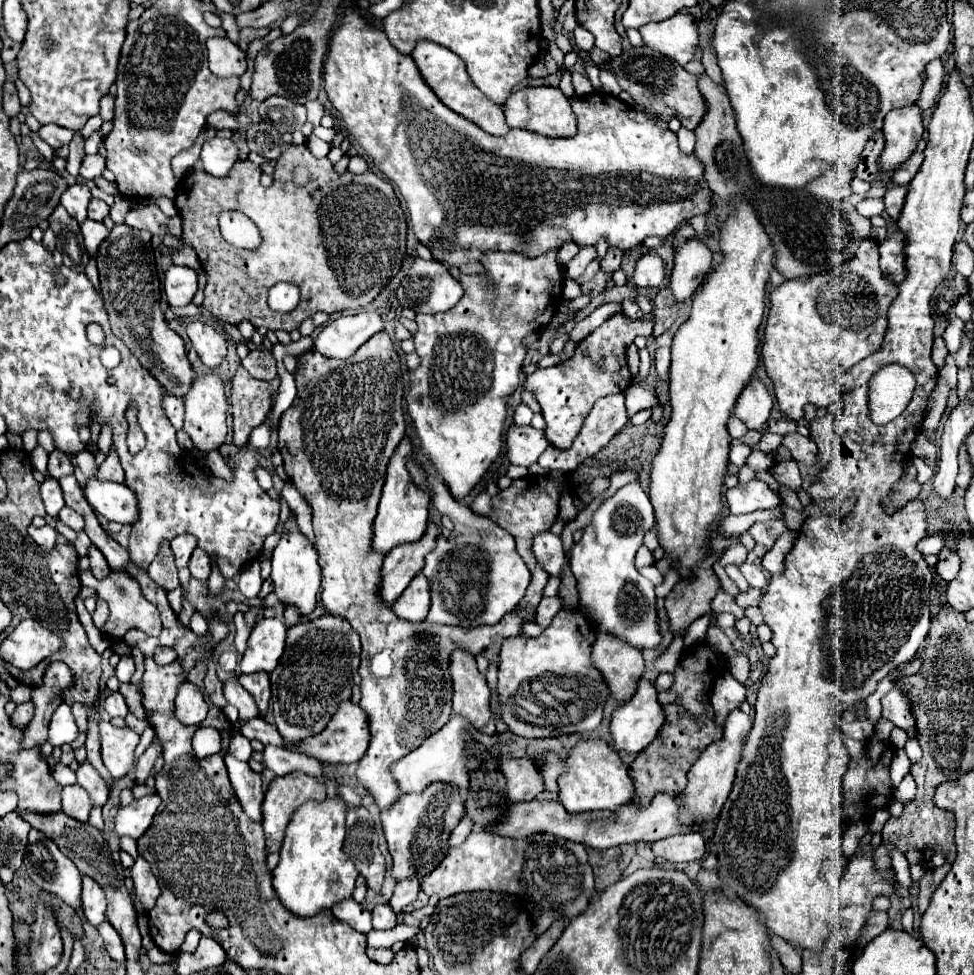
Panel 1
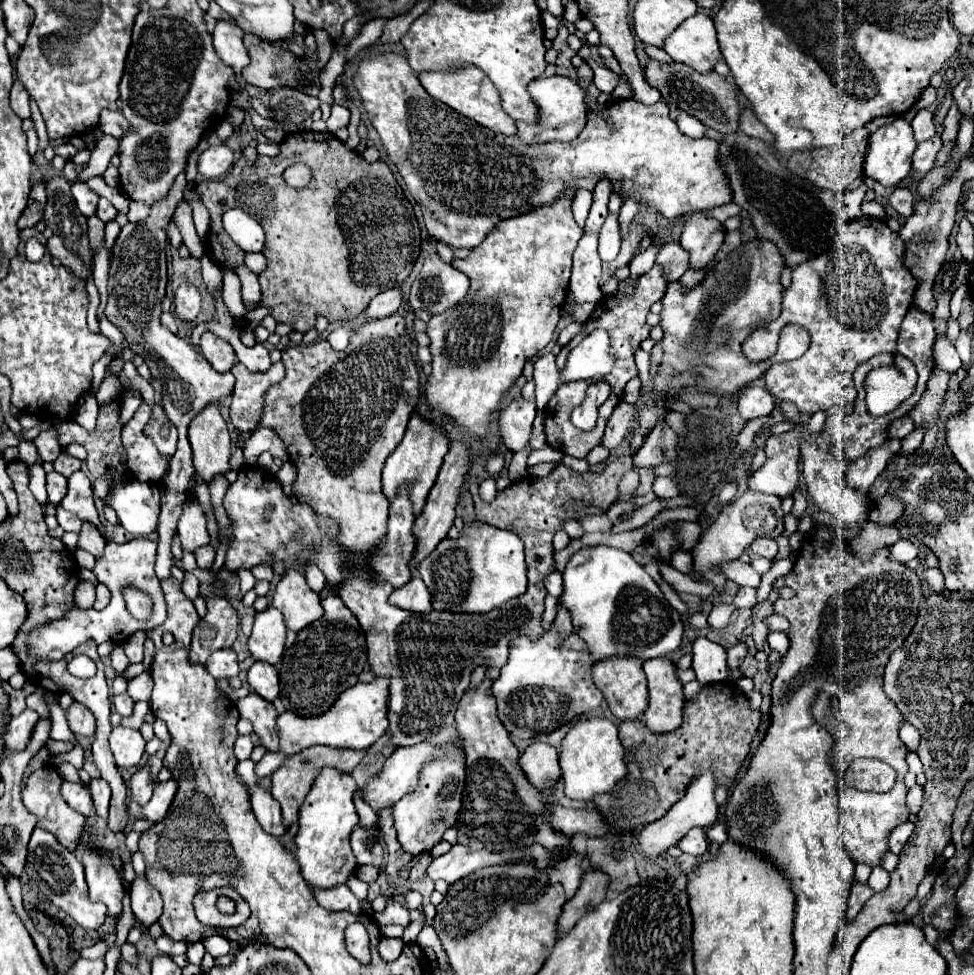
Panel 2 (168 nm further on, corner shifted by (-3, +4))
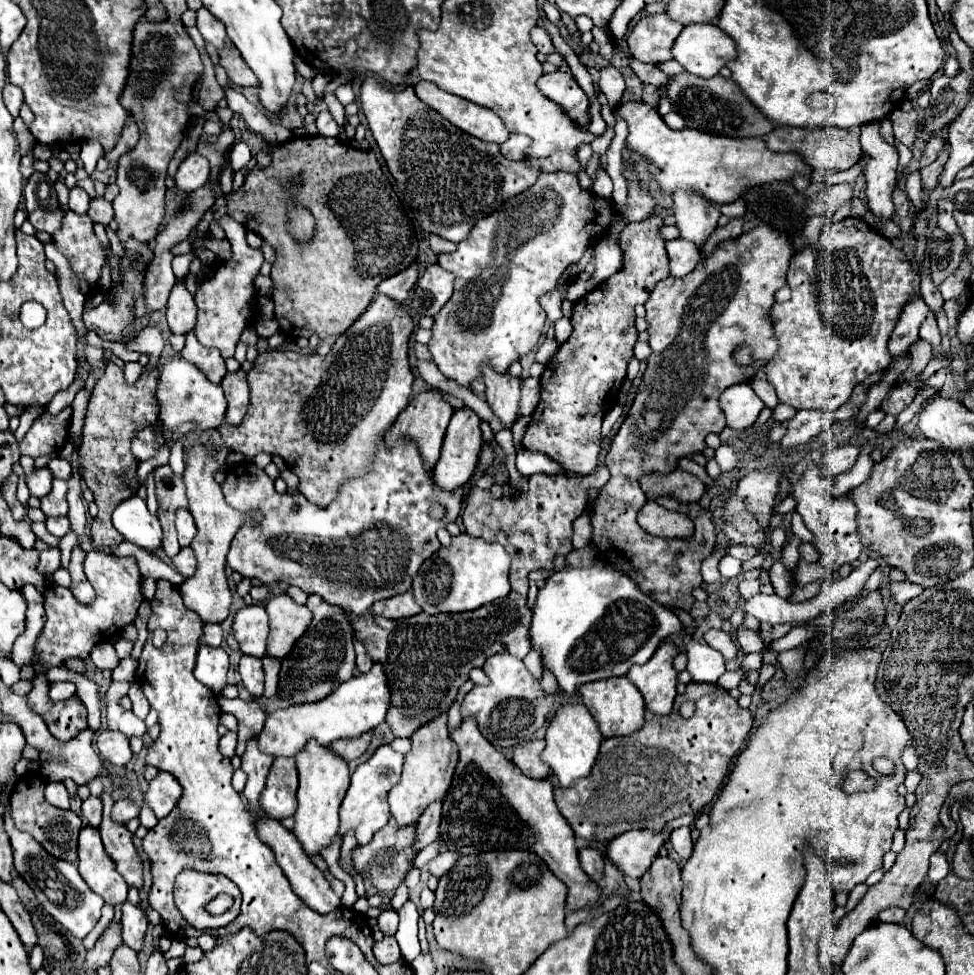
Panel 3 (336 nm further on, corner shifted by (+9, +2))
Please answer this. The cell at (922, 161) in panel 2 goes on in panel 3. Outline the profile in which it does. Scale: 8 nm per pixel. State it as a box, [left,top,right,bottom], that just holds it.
[920,135,944,167]

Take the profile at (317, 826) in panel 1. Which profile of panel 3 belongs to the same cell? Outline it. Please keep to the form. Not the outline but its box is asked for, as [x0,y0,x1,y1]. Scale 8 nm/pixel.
[294,741,350,857]

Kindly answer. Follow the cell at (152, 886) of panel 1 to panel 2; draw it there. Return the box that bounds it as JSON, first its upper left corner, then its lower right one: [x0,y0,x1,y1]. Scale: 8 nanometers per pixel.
[130,877,162,927]

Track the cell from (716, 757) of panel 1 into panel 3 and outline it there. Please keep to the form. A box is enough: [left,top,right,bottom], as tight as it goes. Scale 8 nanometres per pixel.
[608,831,664,877]

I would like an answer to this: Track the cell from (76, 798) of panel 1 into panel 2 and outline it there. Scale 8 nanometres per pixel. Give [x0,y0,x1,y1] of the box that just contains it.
[62,781,94,817]

